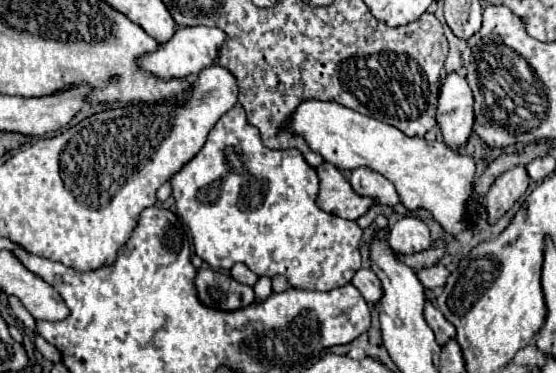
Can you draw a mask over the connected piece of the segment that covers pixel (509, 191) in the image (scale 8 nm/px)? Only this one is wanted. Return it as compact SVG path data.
M513 167L499 175L485 197L487 221L497 223L497 219L503 217L513 207L513 203L517 203L519 197L527 191L527 185L529 175L525 167Z

